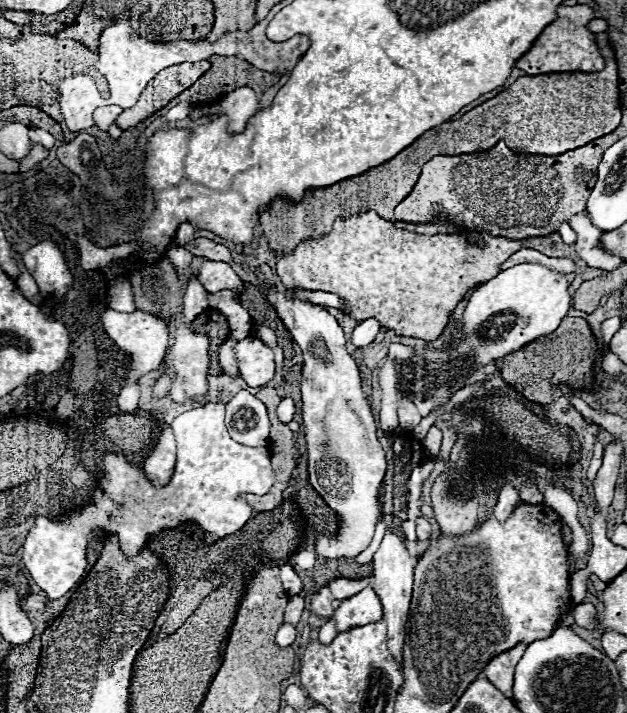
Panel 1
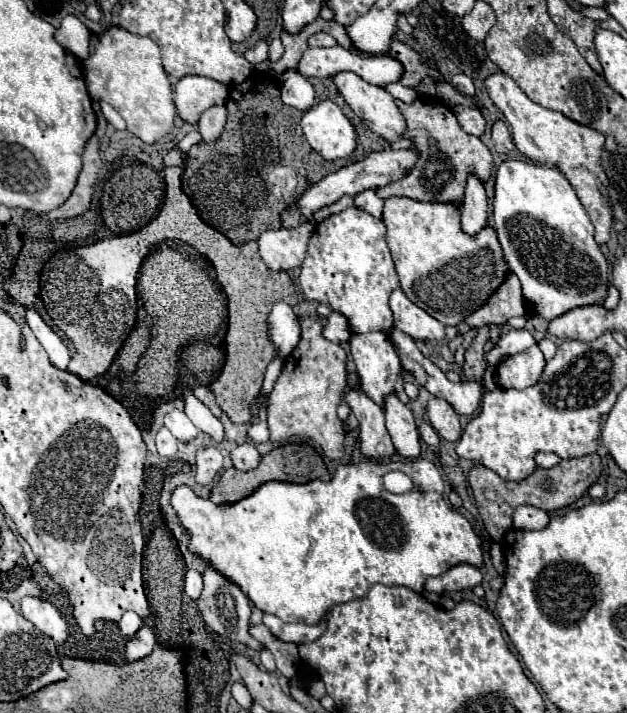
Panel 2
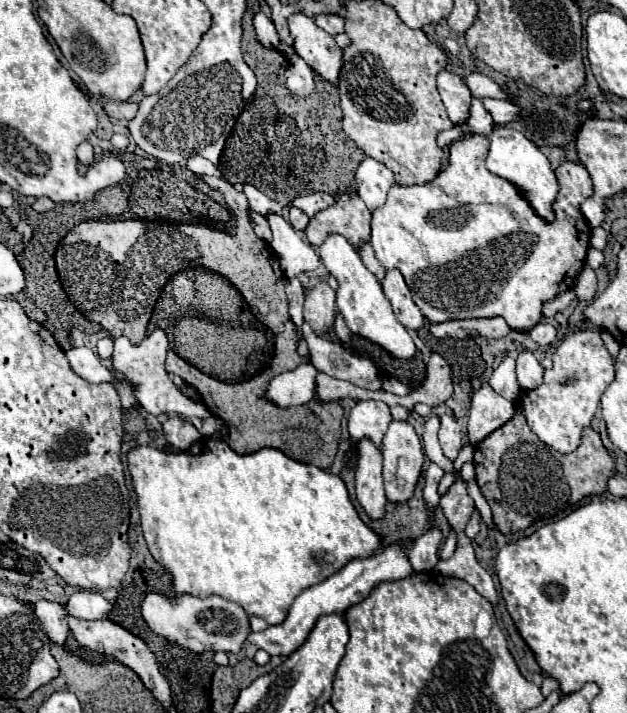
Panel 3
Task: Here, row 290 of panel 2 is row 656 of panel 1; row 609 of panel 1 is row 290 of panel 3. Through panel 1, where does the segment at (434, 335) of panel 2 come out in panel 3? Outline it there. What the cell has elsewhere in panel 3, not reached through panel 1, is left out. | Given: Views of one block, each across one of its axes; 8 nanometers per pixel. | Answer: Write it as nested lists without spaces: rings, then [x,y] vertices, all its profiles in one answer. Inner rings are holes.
[[[386,270],[386,276],[382,278],[382,288],[384,288],[384,294],[394,308],[396,318],[406,328],[418,330],[424,324],[424,316],[422,316],[420,308],[414,304],[402,272],[400,270]]]

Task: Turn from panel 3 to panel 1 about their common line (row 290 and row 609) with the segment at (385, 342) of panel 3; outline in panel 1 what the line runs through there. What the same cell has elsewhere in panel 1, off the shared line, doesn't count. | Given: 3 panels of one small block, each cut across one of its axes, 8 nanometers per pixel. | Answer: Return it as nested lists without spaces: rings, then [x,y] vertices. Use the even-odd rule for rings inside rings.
[[[370,586],[342,600],[342,604],[334,614],[338,632],[348,632],[350,628],[356,628],[362,624],[374,624],[380,618],[382,618],[382,602]]]

